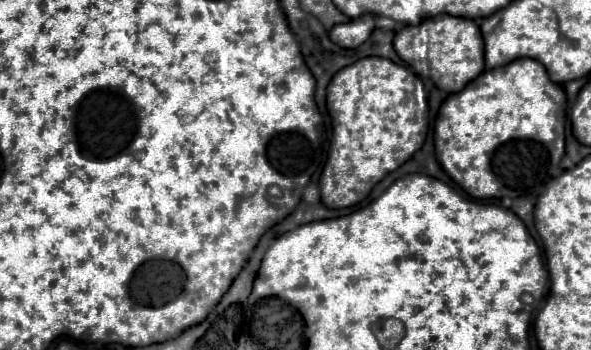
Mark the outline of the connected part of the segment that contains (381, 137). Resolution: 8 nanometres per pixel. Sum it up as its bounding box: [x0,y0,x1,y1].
[319,57,427,207]

